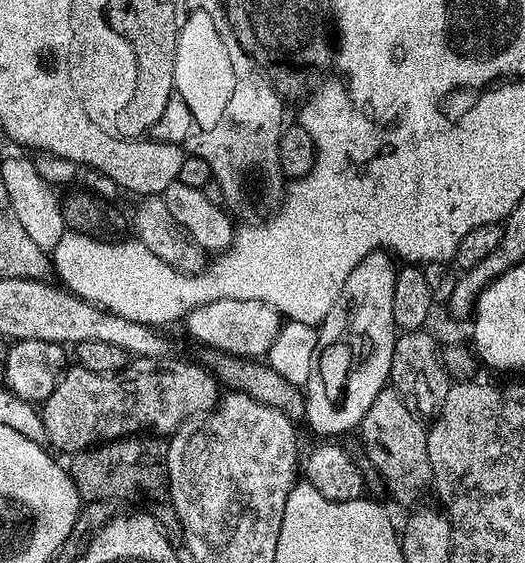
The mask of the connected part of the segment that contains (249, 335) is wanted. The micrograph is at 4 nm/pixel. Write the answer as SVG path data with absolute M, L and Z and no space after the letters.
M219 298L210 304L194 308L186 319L188 334L196 342L214 348L216 352L234 354L243 359L260 360L267 355L274 336L278 336L282 315L262 300L245 298Z

